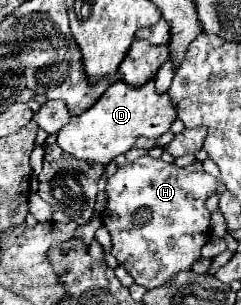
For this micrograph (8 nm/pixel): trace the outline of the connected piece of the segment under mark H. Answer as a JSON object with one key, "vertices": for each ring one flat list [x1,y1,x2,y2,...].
{"vertices":[[148,155,130,165,118,167,118,171,108,177,108,205,102,213,102,223,112,235,112,255,134,277,136,285,142,285,146,289,164,285,172,275,190,271,192,263,200,259,200,249,210,239,210,211,206,209,206,199,216,193,216,185,216,177,208,175,200,163,178,167,174,163,164,163,162,159,152,159]]}

